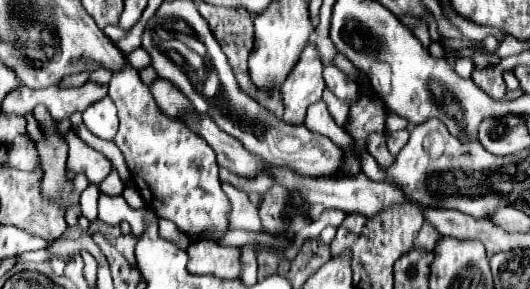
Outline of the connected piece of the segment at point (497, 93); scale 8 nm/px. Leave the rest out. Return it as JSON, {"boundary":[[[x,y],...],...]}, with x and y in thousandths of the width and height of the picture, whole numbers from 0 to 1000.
{"boundary":[[[936,221],[936,228],[921,228],[909,242],[898,242],[891,256],[891,277],[932,346],[947,346],[955,325],[955,284],[951,284],[951,249],[955,242],[970,242],[970,228],[955,235],[951,221]]]}

